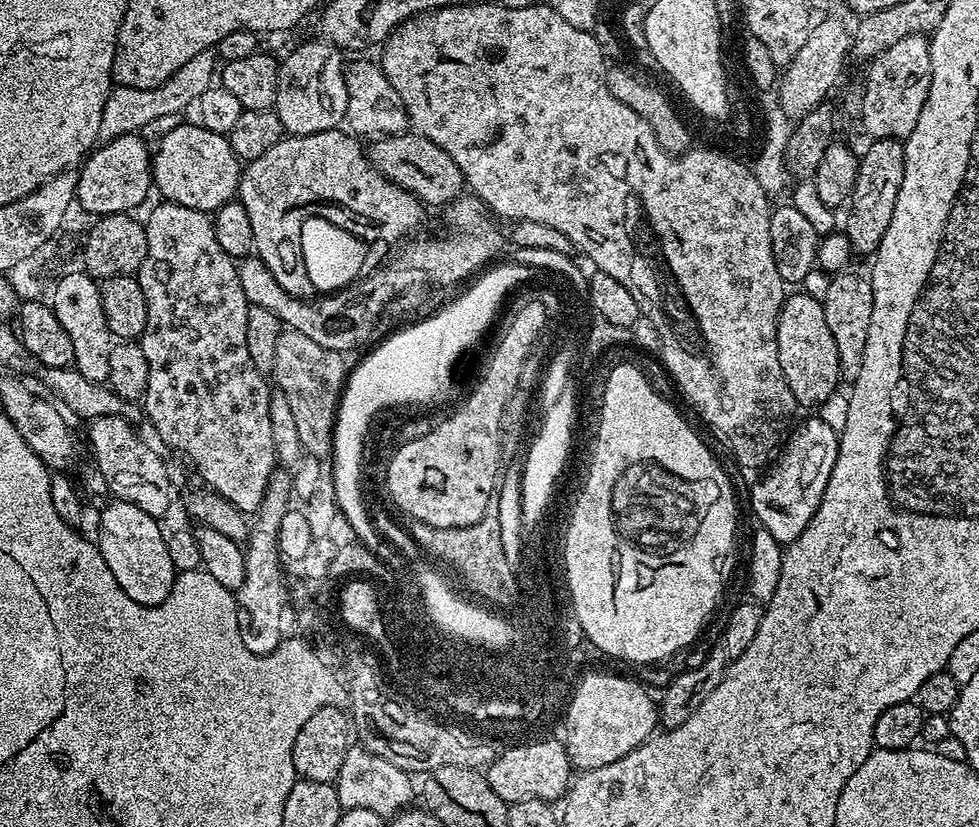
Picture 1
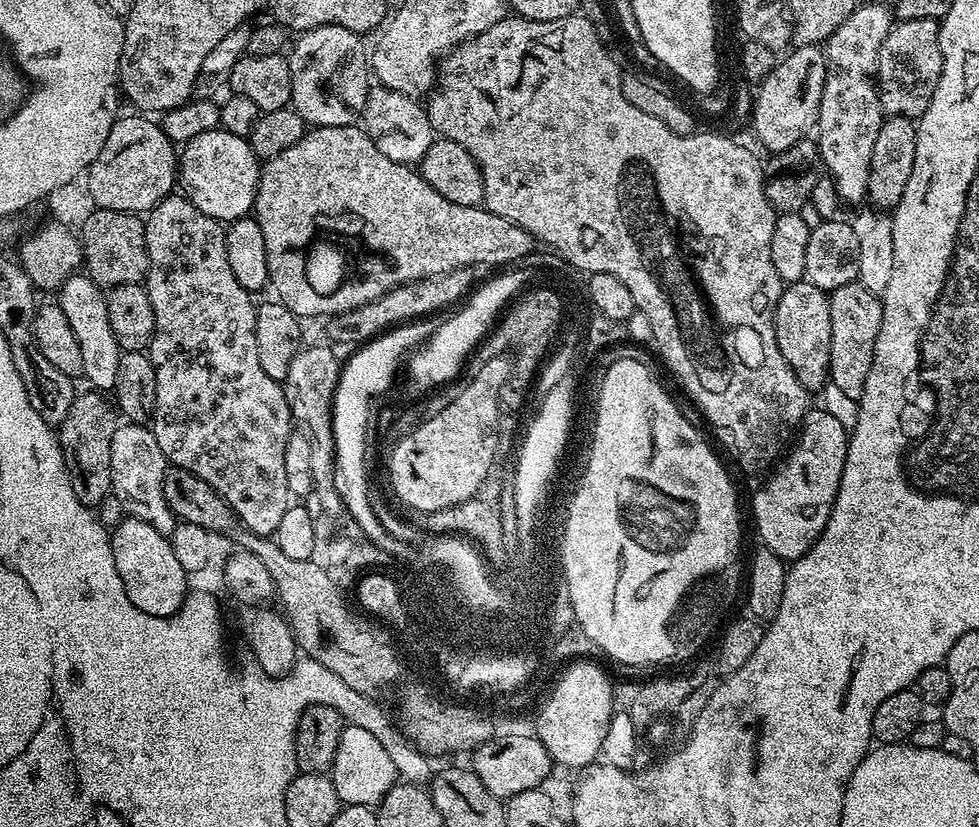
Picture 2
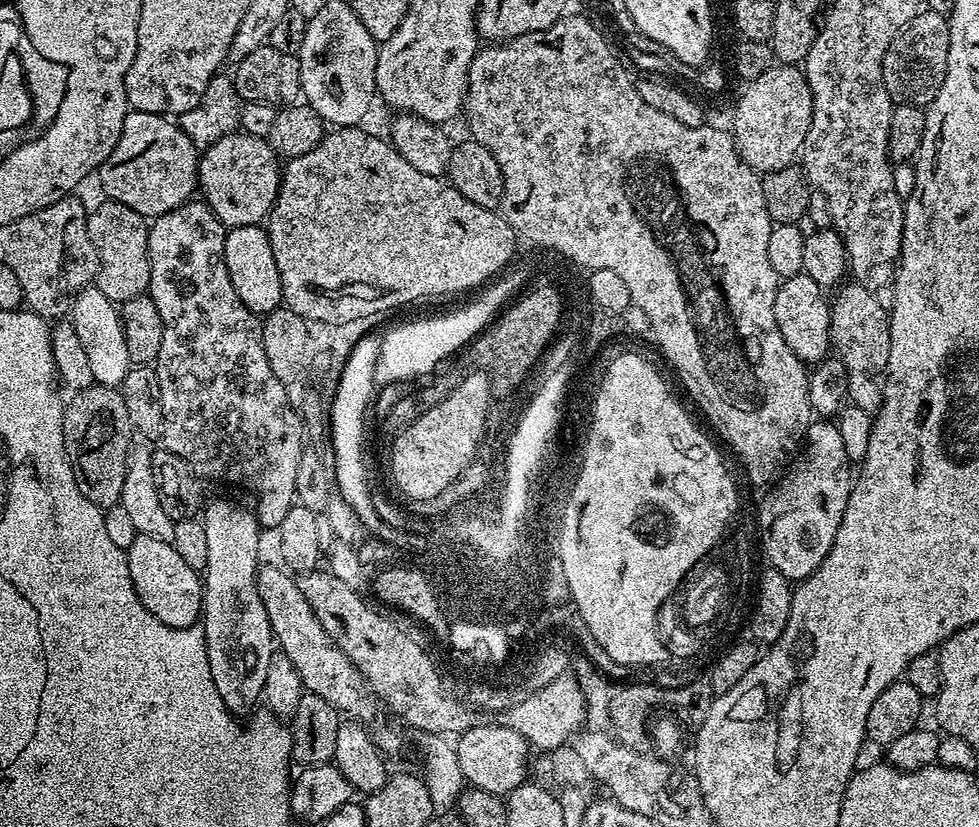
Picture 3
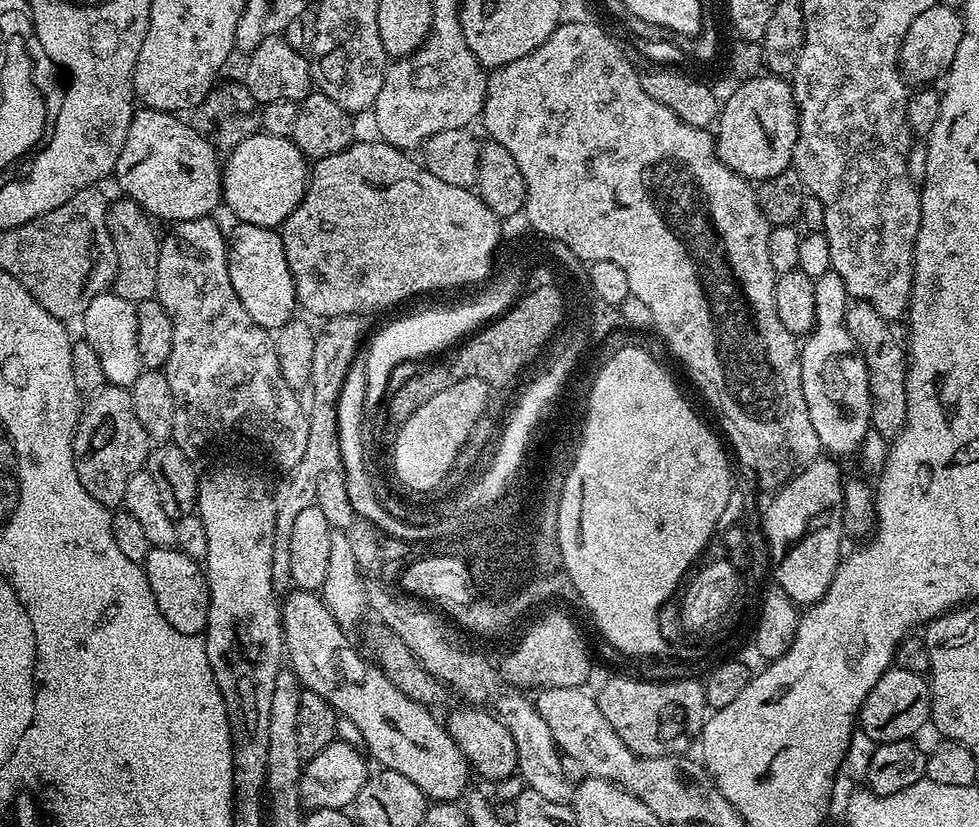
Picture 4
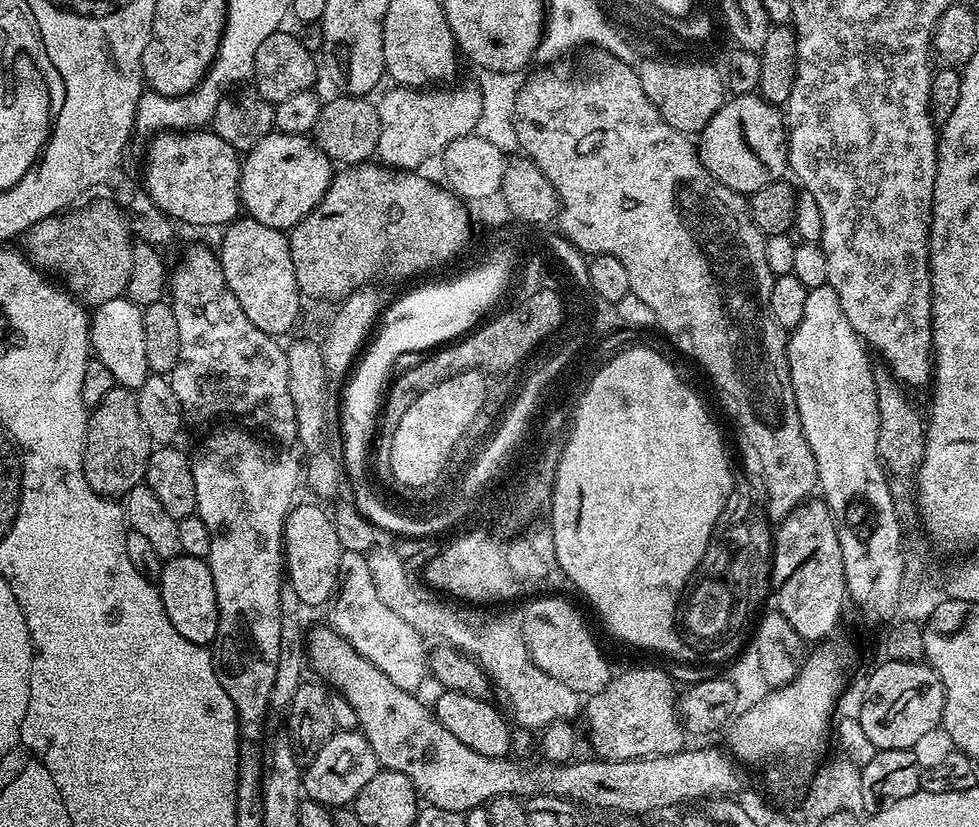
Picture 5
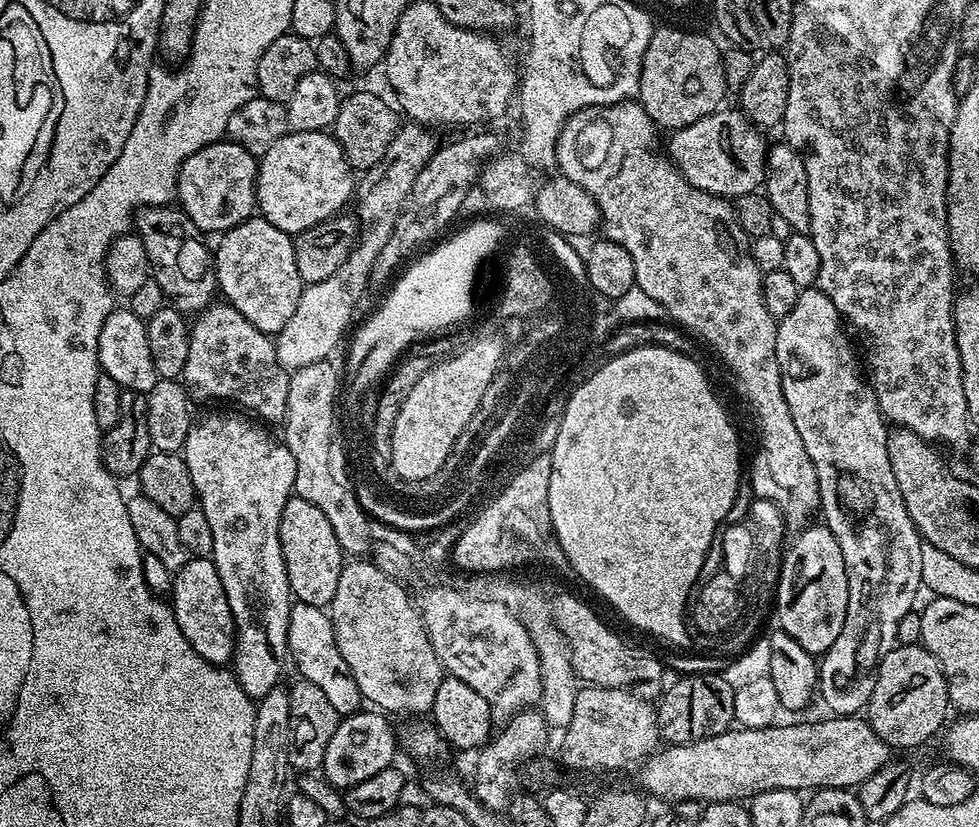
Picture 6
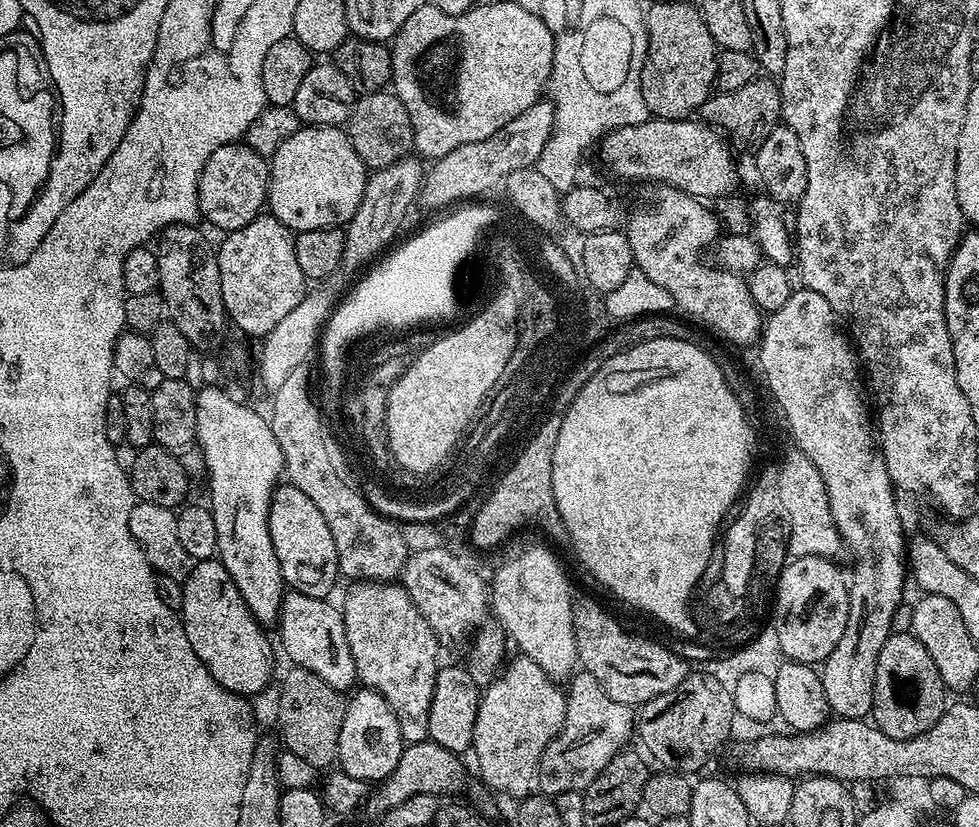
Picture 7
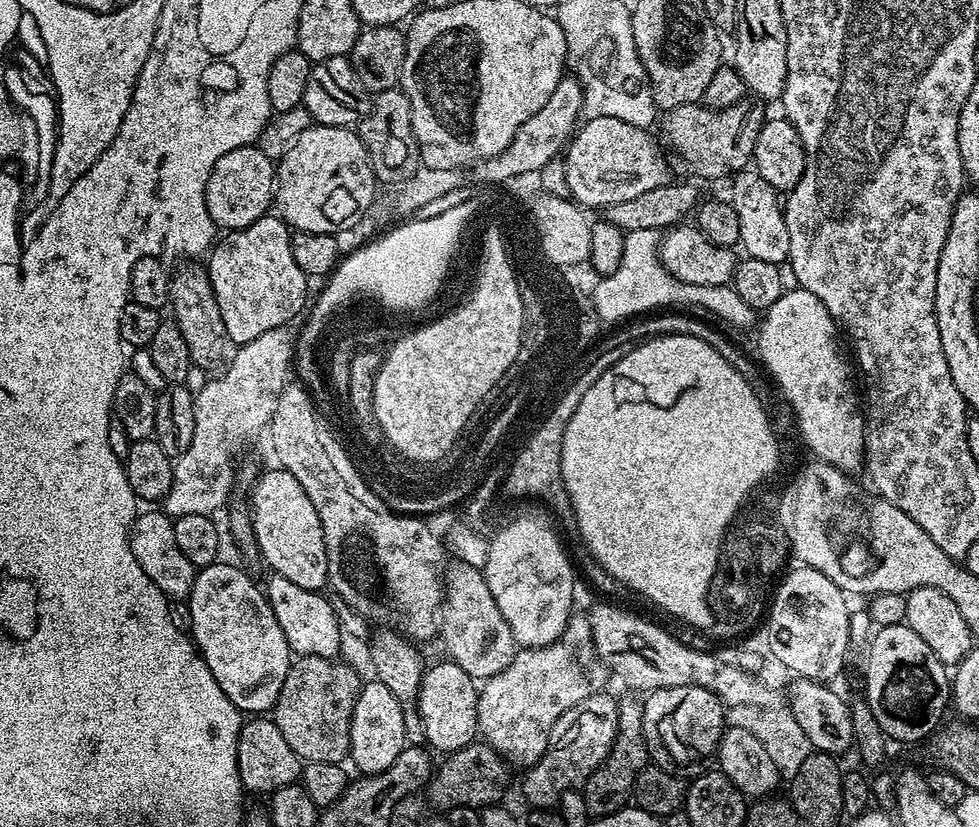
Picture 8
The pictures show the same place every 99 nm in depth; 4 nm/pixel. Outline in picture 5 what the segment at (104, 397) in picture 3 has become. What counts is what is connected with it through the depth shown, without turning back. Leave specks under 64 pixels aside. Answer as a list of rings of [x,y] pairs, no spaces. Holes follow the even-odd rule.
[[[119,386],[112,388],[110,394],[106,394],[106,398],[102,398],[99,406],[91,409],[88,417],[88,429],[84,439],[84,477],[86,482],[90,482],[92,489],[100,496],[109,498],[127,496],[135,484],[144,480],[144,475],[148,469],[148,456],[153,447],[152,441],[149,440],[146,430],[142,426],[142,417],[138,414],[135,391]]]

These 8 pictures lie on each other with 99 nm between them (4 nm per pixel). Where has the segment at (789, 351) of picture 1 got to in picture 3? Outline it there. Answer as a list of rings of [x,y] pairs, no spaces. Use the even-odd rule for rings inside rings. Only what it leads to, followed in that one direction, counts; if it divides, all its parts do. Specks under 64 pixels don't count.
[[[803,271],[796,276],[781,279],[774,298],[774,322],[786,338],[786,346],[805,365],[812,366],[825,359],[830,352],[830,318],[832,310],[829,297],[824,297],[825,289]]]

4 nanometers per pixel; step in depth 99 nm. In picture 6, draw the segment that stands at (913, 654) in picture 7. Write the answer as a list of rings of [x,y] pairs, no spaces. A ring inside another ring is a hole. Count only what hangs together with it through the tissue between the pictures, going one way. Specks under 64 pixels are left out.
[[[901,644],[880,659],[874,690],[866,705],[866,719],[874,734],[878,734],[889,749],[916,748],[926,743],[940,727],[940,731],[945,727],[948,712],[948,687],[940,664],[924,647]]]

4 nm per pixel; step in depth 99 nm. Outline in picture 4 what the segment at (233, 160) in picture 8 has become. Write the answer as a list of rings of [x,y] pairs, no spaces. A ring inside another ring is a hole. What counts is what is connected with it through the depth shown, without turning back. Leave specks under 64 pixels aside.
[[[140,106],[133,111],[128,137],[122,146],[122,154],[118,154],[114,181],[127,199],[133,200],[157,221],[179,222],[212,216],[215,208],[219,209],[222,204],[222,160],[216,156],[219,156],[218,149],[205,136],[198,134],[198,130],[187,119],[171,112]]]

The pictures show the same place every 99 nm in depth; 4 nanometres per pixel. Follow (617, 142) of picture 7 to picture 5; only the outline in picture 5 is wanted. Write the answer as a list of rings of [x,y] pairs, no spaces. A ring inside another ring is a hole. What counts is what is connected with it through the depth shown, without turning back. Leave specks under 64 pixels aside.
[[[759,94],[733,95],[699,133],[698,151],[702,166],[722,186],[741,194],[757,192],[789,171],[785,117],[777,105]]]

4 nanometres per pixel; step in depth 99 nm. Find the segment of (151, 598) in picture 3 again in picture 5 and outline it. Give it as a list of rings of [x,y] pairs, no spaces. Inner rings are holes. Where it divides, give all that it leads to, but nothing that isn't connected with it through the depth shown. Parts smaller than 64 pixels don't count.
[[[181,554],[163,561],[158,587],[162,606],[166,606],[166,614],[170,622],[174,622],[174,630],[178,630],[182,638],[190,638],[190,642],[211,645],[218,630],[218,594],[214,590],[214,578],[207,559]]]

